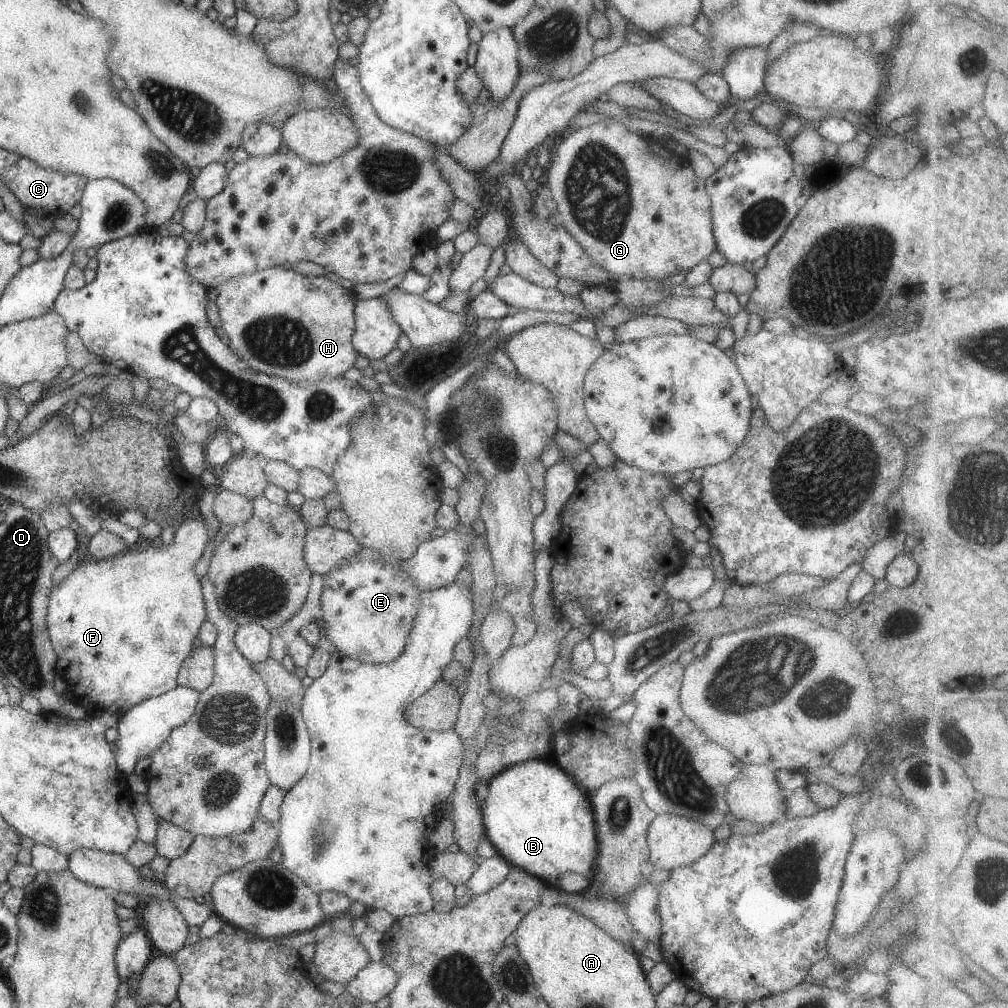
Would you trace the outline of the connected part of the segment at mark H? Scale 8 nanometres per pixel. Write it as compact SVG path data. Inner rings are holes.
M288 266L271 267L227 279L210 295L218 308L220 331L226 335L227 346L256 371L290 381L321 381L341 376L358 357L350 341L357 298L324 276L302 275Z

